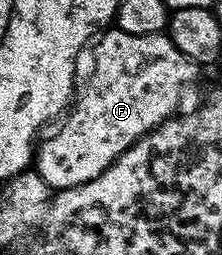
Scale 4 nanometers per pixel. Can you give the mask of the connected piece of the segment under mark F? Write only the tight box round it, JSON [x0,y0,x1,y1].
[33,29,200,191]

